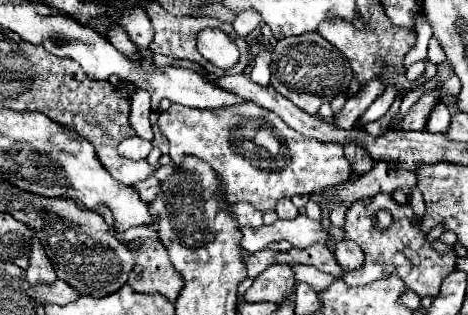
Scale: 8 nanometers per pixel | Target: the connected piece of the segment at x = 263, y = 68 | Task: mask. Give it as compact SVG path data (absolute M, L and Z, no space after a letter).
M255 35L255 41L259 45L259 53L255 57L255 63L253 63L253 69L251 69L251 79L259 85L269 85L269 63L271 63L271 53L263 49L263 37L261 35Z

